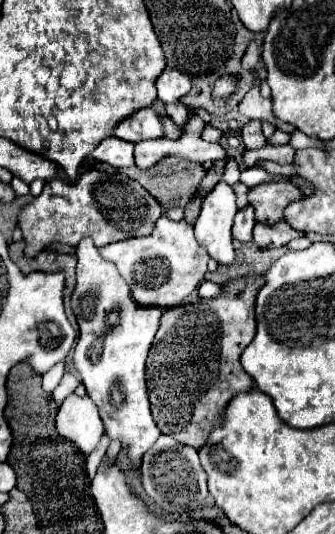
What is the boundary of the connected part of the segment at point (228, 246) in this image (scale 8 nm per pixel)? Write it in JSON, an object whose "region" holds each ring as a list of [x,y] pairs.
{"region":[[[220,181],[202,199],[202,209],[194,223],[194,235],[200,247],[204,247],[218,265],[234,263],[234,245],[230,229],[236,211],[236,195],[232,187],[224,181]]]}

